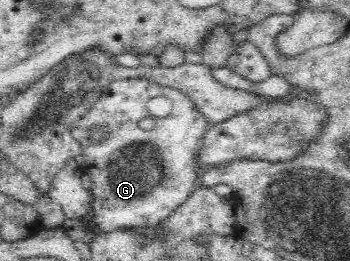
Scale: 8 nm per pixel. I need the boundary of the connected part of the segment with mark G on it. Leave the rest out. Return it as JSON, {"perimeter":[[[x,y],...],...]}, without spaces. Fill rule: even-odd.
{"perimeter":[[[120,79],[108,85],[101,97],[93,102],[90,109],[73,123],[71,129],[74,138],[82,148],[85,171],[91,175],[91,209],[94,211],[91,226],[97,232],[117,229],[153,227],[165,220],[178,206],[190,197],[200,177],[200,170],[194,163],[194,157],[201,146],[201,140],[210,128],[205,117],[195,109],[189,96],[170,87],[162,87],[148,79]],[[164,95],[172,101],[172,111],[164,119],[153,119],[151,131],[143,132],[138,122],[149,117],[146,103],[152,97]],[[104,128],[108,137],[92,140],[89,130]]]}

